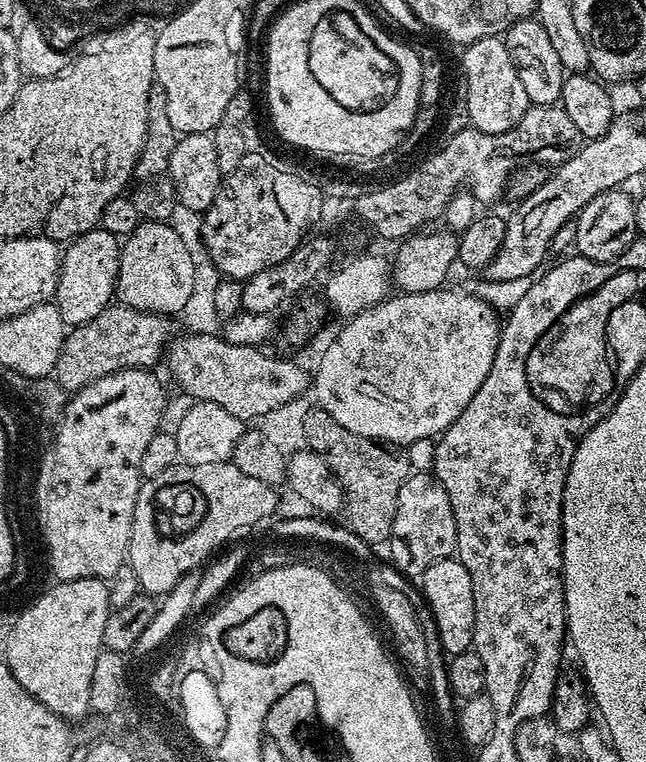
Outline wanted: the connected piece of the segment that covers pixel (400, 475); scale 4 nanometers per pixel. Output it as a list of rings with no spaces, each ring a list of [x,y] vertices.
[[[312,406],[305,415],[304,443],[311,451],[317,452],[332,467],[332,473],[338,478],[338,482],[344,487],[343,515],[348,515],[346,524],[354,534],[365,540],[371,546],[377,546],[389,539],[394,526],[394,514],[398,510],[398,490],[402,490],[402,482],[410,475],[410,465],[407,455],[403,451],[393,450],[383,443],[362,438],[362,434],[353,434],[346,430],[346,426],[338,426],[326,410],[318,406]]]

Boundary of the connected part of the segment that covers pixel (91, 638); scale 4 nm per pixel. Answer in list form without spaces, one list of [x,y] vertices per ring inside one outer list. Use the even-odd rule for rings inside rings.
[[[75,580],[67,587],[56,588],[23,618],[13,619],[12,629],[4,640],[3,659],[17,682],[43,706],[69,722],[90,712],[90,678],[94,678],[94,662],[98,662],[98,654],[104,648],[106,618],[110,611],[108,586],[102,580]]]

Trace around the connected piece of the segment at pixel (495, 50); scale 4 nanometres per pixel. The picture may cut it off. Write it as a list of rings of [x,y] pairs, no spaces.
[[[500,36],[478,38],[473,44],[467,45],[463,52],[462,80],[466,84],[471,127],[486,134],[502,134],[518,126],[530,105],[526,98],[526,90],[518,79],[518,70],[514,70],[514,62],[510,62],[510,50],[506,50],[503,39]]]

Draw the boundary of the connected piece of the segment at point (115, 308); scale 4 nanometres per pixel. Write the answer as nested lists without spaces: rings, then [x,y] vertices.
[[[119,302],[109,304],[102,314],[98,314],[98,318],[90,318],[90,322],[75,325],[65,335],[62,354],[58,354],[56,363],[55,383],[71,394],[123,368],[155,369],[155,364],[159,360],[161,363],[173,339],[172,322],[169,317],[160,316],[157,312],[134,310]]]

